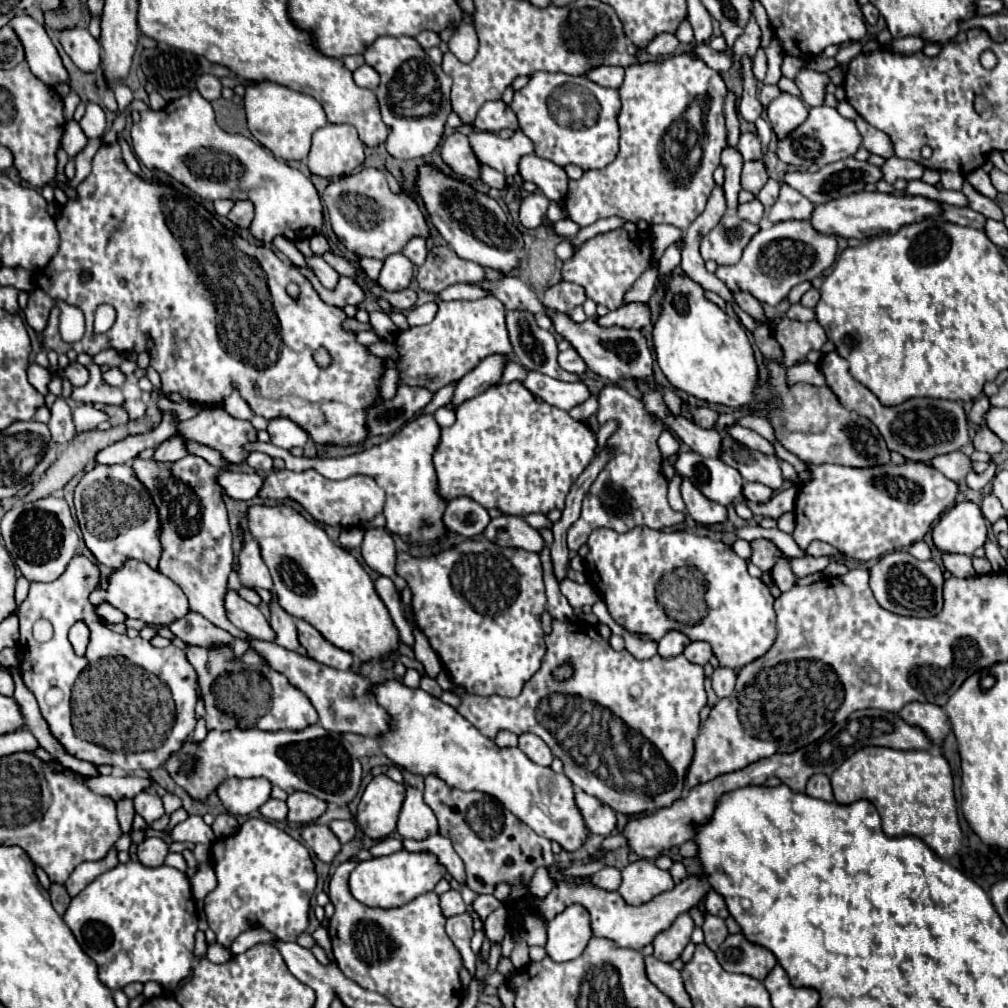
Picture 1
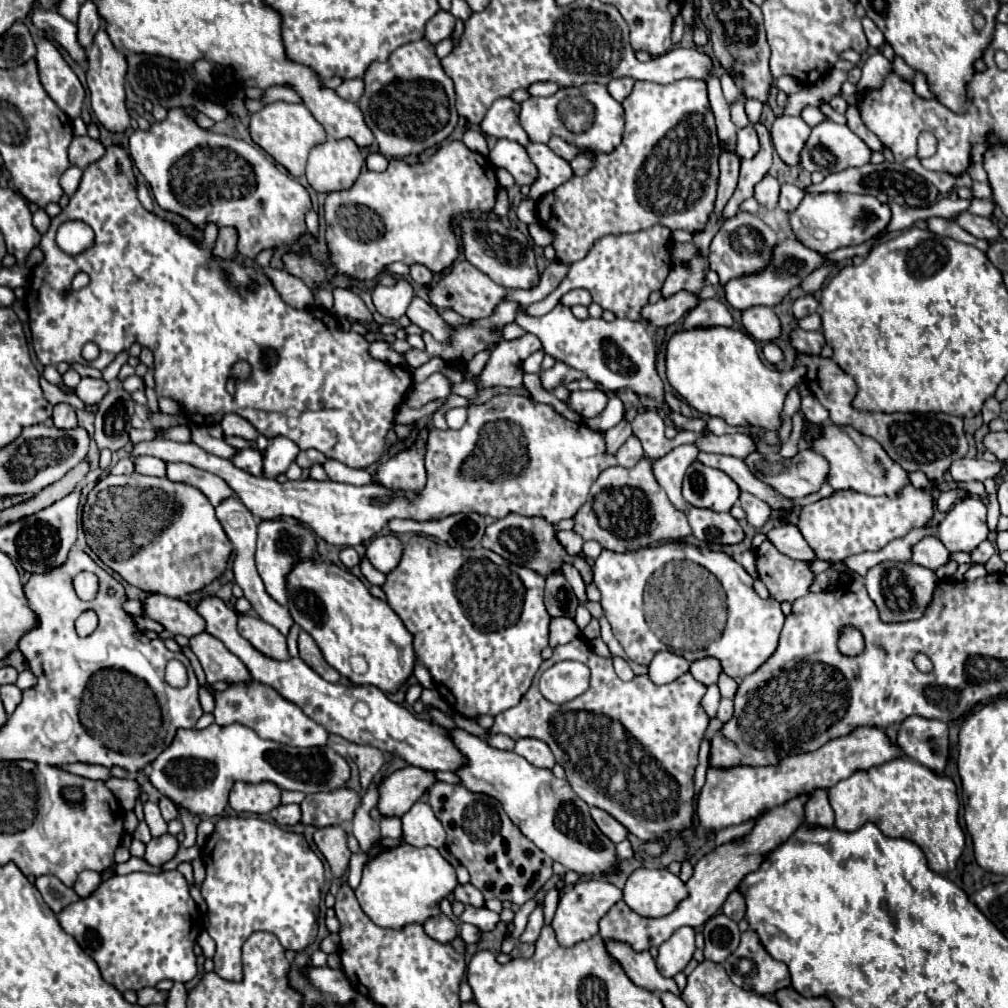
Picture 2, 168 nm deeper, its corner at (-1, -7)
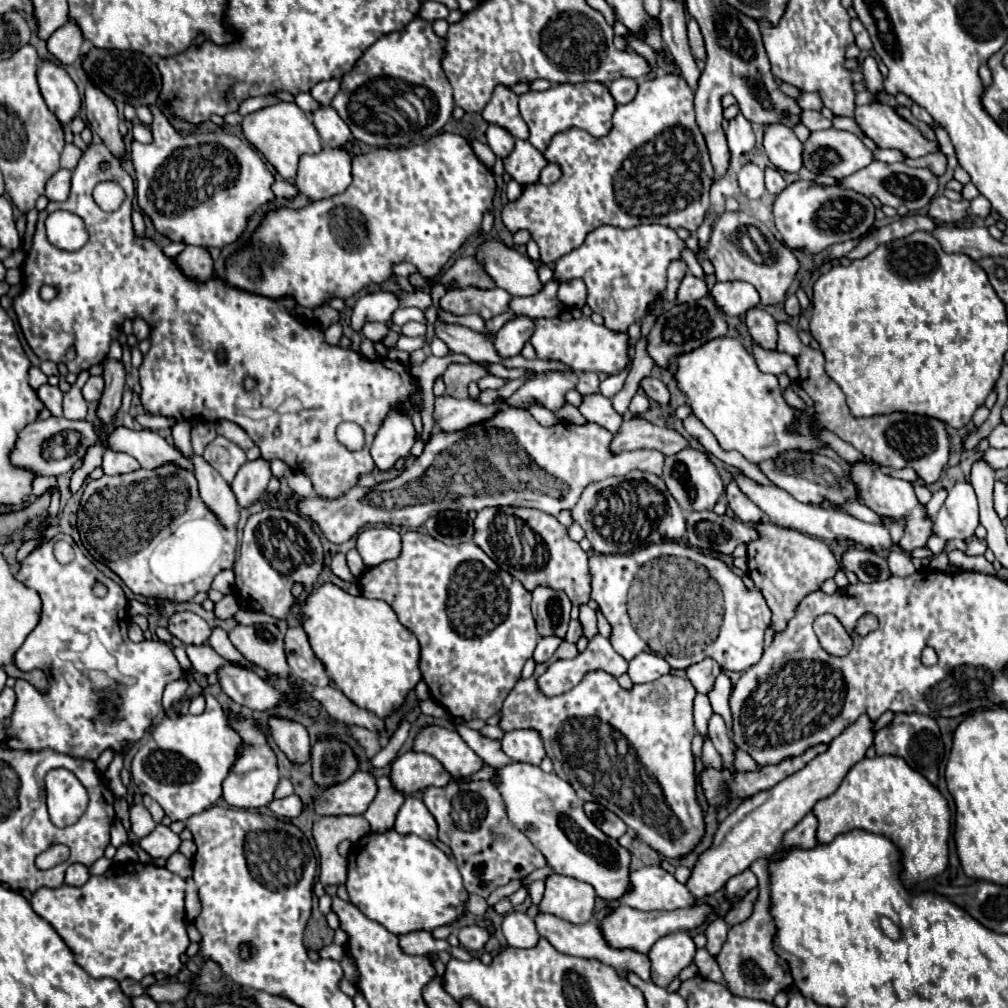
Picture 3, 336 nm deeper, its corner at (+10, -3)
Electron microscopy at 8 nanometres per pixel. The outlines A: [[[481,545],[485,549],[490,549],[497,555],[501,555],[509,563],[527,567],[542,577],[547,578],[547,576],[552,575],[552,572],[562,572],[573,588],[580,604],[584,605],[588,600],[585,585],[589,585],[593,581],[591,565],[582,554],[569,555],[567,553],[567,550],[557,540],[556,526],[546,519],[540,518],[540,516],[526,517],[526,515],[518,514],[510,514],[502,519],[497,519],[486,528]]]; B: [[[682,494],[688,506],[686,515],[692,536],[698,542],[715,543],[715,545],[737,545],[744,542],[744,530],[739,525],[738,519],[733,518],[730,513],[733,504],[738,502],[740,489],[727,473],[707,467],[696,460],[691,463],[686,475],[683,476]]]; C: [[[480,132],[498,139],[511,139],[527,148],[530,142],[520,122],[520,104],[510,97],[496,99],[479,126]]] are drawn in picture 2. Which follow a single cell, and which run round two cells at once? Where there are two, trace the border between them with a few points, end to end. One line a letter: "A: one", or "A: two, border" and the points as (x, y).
A: two, border (562, 571), (561, 568), (566, 563), (570, 564), (578, 572), (585, 584)
B: two, border (688, 508), (696, 506), (710, 508), (715, 511), (729, 512)
C: one

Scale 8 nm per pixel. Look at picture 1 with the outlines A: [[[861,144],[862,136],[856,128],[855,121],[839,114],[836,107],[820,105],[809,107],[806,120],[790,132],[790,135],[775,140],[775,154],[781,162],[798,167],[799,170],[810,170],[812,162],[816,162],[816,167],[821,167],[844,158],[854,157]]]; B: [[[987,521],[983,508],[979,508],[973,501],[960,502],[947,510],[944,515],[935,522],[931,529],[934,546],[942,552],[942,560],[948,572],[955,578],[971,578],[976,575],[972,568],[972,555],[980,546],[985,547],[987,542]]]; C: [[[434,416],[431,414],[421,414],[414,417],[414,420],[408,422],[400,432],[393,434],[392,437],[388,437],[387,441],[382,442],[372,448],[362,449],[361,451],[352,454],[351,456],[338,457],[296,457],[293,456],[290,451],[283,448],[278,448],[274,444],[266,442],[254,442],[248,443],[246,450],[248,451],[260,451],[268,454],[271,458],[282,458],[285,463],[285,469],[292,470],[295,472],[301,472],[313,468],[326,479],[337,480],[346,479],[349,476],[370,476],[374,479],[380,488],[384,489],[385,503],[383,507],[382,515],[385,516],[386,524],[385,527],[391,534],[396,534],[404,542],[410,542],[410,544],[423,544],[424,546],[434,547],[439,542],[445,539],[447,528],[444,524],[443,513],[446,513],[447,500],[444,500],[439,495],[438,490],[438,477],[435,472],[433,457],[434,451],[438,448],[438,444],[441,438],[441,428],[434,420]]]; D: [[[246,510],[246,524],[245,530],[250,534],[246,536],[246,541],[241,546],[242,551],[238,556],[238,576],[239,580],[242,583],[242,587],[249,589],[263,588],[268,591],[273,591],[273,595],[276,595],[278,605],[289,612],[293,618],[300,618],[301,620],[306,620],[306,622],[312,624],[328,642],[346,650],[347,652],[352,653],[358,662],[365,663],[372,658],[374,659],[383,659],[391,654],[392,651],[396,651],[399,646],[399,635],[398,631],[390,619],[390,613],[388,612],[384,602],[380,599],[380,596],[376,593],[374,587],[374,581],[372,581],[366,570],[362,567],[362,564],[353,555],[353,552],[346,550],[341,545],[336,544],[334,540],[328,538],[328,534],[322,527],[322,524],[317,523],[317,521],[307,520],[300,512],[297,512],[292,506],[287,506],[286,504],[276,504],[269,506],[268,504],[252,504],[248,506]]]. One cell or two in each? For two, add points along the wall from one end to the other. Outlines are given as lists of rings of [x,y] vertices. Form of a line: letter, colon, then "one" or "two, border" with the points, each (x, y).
A: one
B: two, border (942, 553), (961, 553), (971, 557)
C: one
D: two, border (250, 535), (257, 543), (261, 559), (269, 571), (273, 590)

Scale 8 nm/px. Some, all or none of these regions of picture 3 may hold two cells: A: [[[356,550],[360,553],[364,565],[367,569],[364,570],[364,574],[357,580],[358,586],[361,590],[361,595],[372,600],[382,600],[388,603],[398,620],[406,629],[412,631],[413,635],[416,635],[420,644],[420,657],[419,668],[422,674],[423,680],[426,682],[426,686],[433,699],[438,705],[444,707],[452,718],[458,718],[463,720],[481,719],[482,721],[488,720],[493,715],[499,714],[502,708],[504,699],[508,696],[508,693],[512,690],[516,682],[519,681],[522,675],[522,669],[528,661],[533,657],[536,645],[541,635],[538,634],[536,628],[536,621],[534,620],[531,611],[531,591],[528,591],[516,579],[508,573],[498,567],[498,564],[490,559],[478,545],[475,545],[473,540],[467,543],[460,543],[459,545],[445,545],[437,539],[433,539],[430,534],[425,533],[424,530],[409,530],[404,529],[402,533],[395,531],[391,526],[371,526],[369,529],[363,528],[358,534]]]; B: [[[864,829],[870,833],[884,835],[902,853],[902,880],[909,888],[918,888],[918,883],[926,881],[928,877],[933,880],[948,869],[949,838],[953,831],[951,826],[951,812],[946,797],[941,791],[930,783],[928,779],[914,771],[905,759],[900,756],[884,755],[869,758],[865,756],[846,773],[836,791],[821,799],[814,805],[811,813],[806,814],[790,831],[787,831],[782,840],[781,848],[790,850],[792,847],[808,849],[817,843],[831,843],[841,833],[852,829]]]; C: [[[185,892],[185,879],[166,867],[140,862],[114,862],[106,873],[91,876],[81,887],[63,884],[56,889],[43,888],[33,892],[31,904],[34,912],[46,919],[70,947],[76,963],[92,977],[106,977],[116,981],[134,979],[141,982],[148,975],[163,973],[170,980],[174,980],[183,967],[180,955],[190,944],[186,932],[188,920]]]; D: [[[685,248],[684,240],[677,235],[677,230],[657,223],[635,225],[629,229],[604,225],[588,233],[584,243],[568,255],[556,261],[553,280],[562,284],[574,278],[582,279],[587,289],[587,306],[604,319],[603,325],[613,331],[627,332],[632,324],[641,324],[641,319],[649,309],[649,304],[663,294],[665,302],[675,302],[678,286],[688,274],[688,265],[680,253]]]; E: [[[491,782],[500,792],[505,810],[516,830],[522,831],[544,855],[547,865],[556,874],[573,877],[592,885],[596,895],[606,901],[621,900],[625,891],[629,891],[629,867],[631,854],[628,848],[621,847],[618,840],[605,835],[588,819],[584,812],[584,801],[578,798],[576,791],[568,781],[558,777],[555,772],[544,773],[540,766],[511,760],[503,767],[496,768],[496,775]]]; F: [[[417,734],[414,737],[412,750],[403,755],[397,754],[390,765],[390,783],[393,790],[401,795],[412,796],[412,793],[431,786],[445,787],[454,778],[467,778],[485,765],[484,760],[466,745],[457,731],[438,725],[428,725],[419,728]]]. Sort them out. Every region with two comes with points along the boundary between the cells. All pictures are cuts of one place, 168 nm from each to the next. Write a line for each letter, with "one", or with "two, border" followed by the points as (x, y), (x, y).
A: two, border (402, 533), (400, 535), (400, 552), (394, 558), (367, 568)
B: two, border (811, 813), (817, 819), (815, 836), (819, 842)
C: one
D: two, border (680, 258), (674, 258), (666, 268), (664, 294)
E: one
F: two, border (410, 750), (431, 754), (453, 778)

